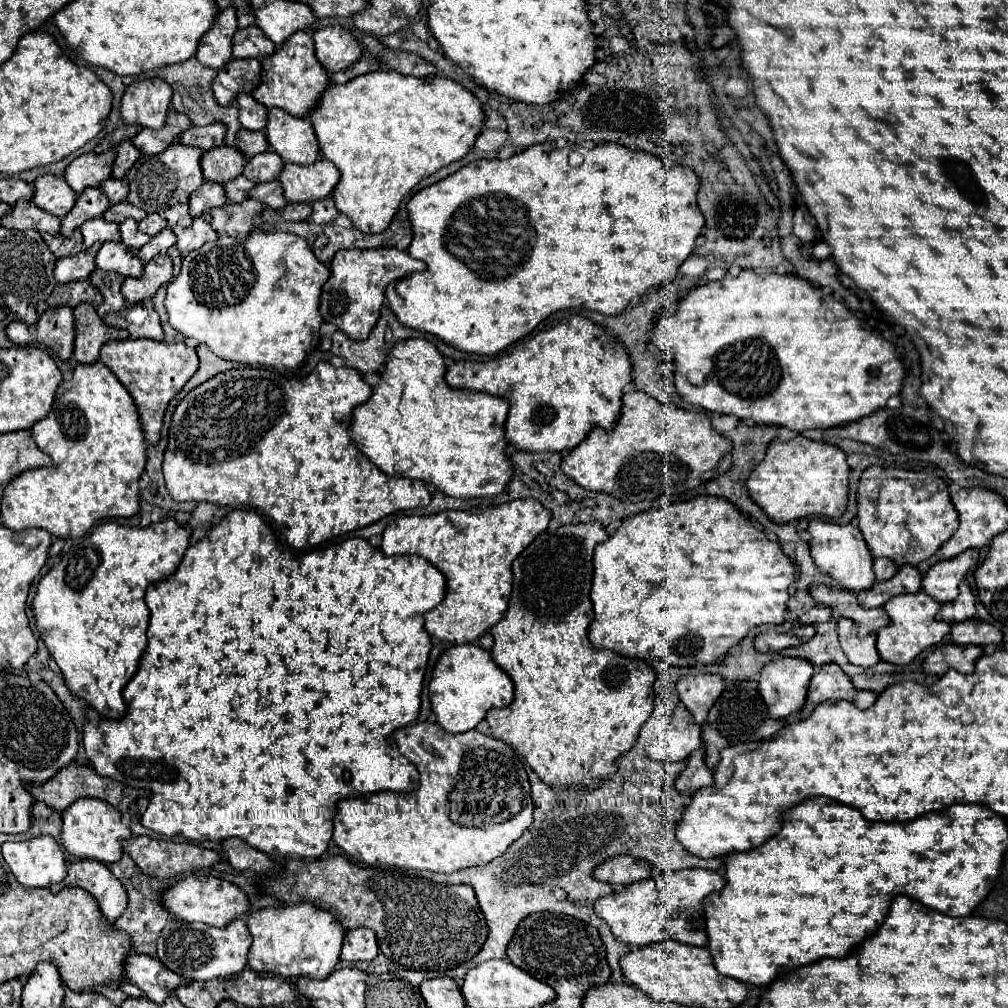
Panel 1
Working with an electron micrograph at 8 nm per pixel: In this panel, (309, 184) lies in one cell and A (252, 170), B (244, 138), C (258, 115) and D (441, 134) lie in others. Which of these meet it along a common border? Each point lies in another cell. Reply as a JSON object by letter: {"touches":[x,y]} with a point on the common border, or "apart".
{"A":{"touches":[281,170]},"B":"apart","C":"apart","D":{"touches":[337,169]}}

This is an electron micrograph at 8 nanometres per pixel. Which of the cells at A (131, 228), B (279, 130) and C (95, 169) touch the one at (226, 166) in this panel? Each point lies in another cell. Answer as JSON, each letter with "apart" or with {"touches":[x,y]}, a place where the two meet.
{"A":"apart","B":"apart","C":"apart"}

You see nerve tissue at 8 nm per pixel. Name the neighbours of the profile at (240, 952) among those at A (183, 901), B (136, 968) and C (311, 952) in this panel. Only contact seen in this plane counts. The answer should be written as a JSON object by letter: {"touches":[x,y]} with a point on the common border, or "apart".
{"A":{"touches":[207,923]},"B":{"touches":[171,970]},"C":{"touches":[251,940]}}

